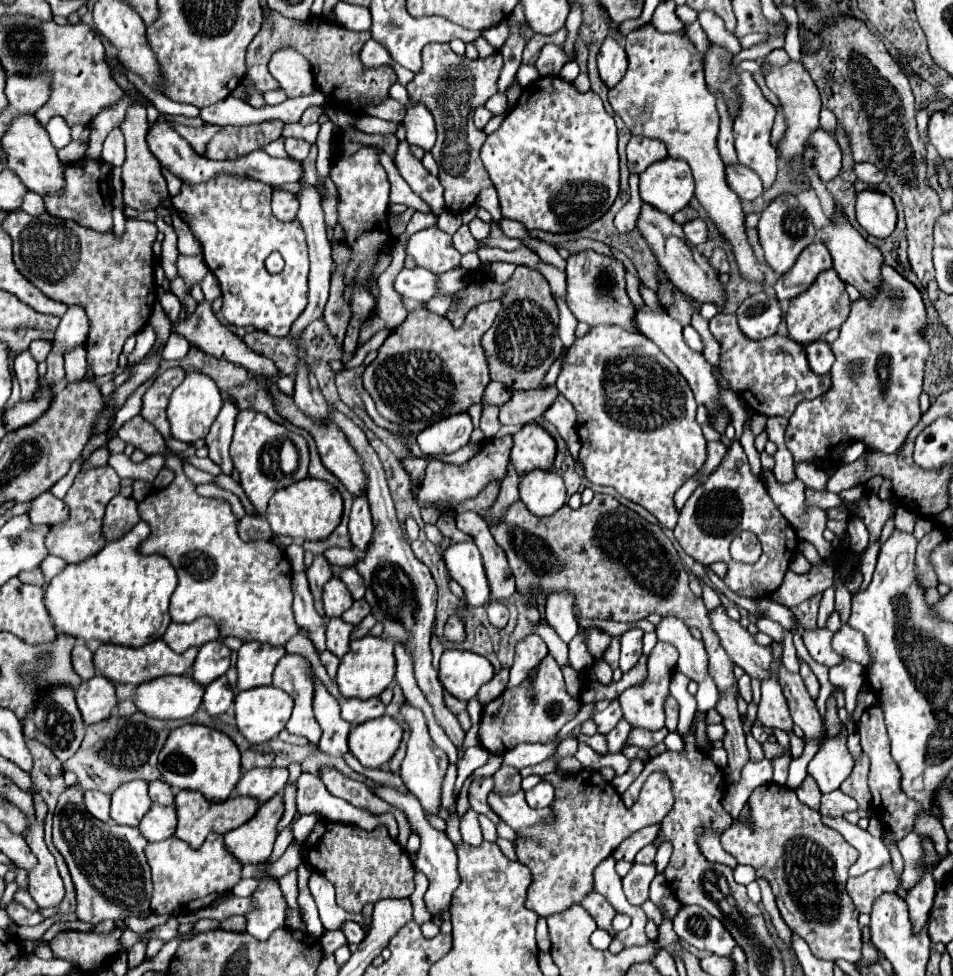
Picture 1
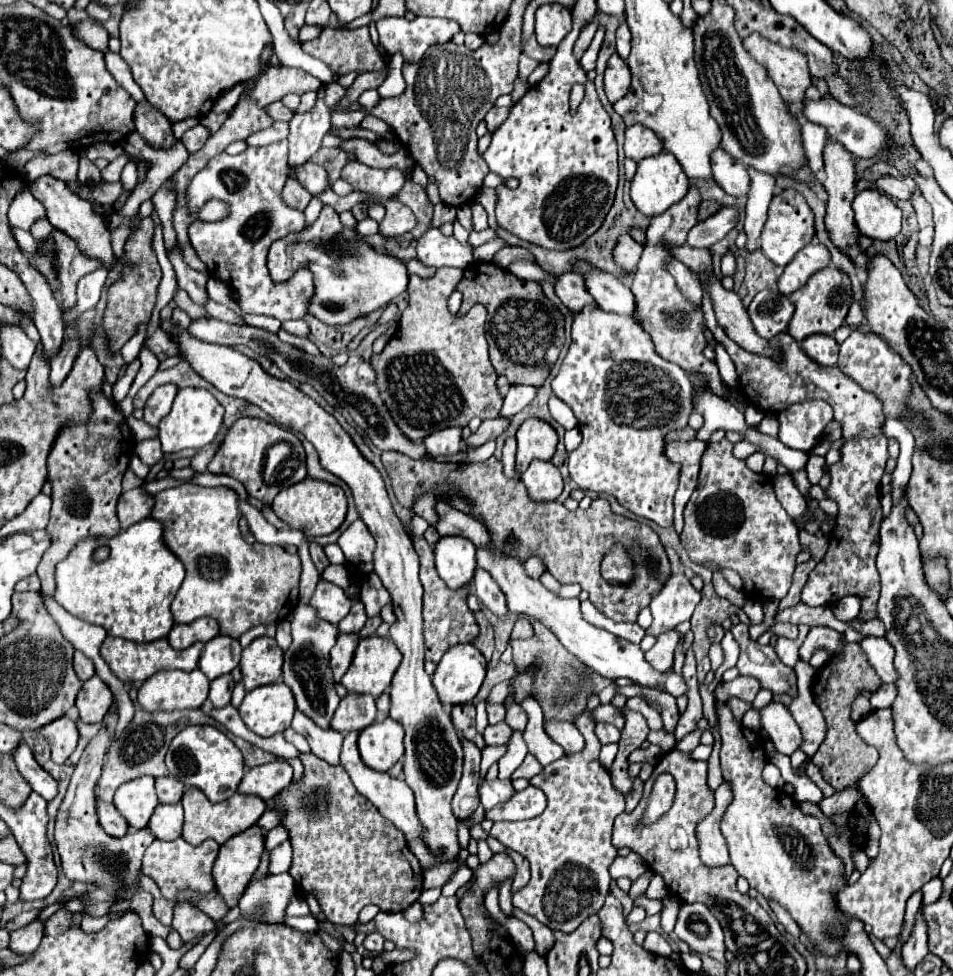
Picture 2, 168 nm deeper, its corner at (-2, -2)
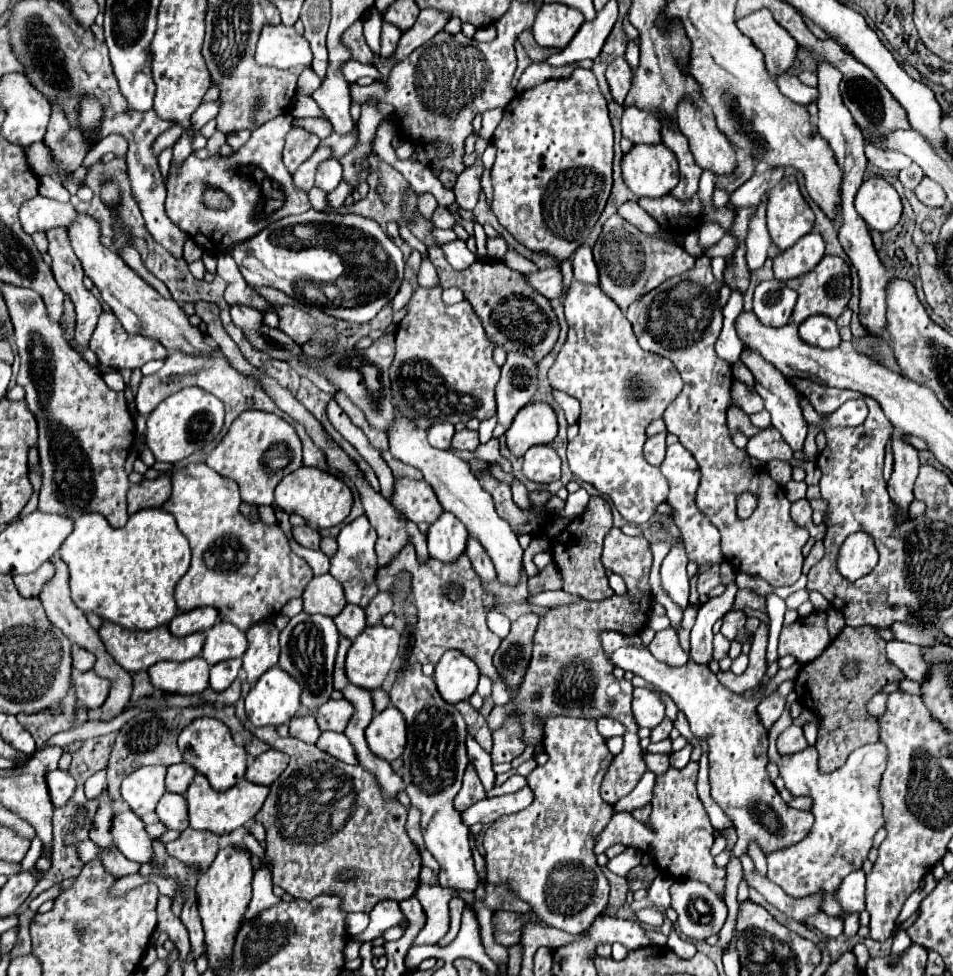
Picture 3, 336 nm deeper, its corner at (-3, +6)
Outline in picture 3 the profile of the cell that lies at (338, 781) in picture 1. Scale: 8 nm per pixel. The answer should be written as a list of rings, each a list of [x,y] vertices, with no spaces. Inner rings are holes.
[[[246,720],[246,722],[244,722],[244,728],[250,730],[256,738],[268,742],[272,748],[278,748],[278,750],[282,750],[282,752],[286,752],[286,754],[290,756],[288,768],[286,768],[286,770],[282,772],[282,776],[270,786],[270,794],[268,794],[268,798],[266,798],[262,810],[254,816],[254,820],[266,828],[266,856],[264,856],[264,860],[266,860],[266,864],[270,864],[272,884],[280,886],[280,888],[282,888],[284,892],[288,892],[290,896],[302,898],[302,900],[312,900],[312,898],[316,898],[316,894],[330,892],[330,890],[332,890],[332,892],[338,892],[338,894],[342,896],[342,908],[344,908],[344,912],[348,912],[348,914],[350,914],[350,912],[370,912],[370,910],[372,910],[378,902],[382,902],[382,900],[396,900],[396,902],[402,902],[402,900],[410,898],[410,896],[416,892],[416,888],[418,888],[418,874],[420,874],[422,862],[420,862],[418,848],[412,844],[412,840],[408,838],[406,828],[404,828],[404,824],[406,824],[406,808],[404,808],[398,800],[386,800],[386,798],[382,796],[382,790],[380,790],[380,786],[378,786],[378,780],[374,778],[374,774],[372,774],[370,770],[366,770],[366,768],[362,768],[362,766],[344,764],[342,760],[338,760],[338,758],[334,758],[334,756],[322,752],[318,746],[306,744],[306,742],[296,740],[296,738],[292,738],[292,736],[280,738],[278,732],[276,732],[276,728],[272,728],[272,726],[256,728],[252,722]],[[344,868],[346,868],[346,870],[354,870],[354,872],[358,874],[358,878],[356,878],[356,880],[350,880],[350,882],[336,882],[338,870],[344,870]]]

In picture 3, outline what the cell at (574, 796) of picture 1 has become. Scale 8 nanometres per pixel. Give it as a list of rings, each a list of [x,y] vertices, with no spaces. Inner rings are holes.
[[[550,718],[544,726],[542,746],[548,754],[548,762],[534,768],[534,772],[530,772],[526,778],[528,786],[534,792],[534,802],[522,812],[498,818],[498,822],[494,822],[484,832],[484,860],[488,882],[500,884],[510,880],[518,898],[530,902],[532,912],[540,916],[546,924],[570,934],[582,934],[590,928],[594,918],[604,912],[608,904],[610,886],[600,866],[596,864],[592,848],[594,838],[606,828],[606,822],[610,822],[612,818],[612,806],[606,804],[600,796],[600,782],[612,762],[612,754],[606,746],[606,738],[602,738],[596,730],[596,720],[586,718]]]

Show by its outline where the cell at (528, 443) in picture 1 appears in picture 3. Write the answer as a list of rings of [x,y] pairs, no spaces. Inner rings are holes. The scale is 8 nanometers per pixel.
[[[532,402],[518,410],[510,430],[506,430],[506,444],[514,456],[524,456],[528,448],[550,444],[556,438],[558,422],[550,404]]]

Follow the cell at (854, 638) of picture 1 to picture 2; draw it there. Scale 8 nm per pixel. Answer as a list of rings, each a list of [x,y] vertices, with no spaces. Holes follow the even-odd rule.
[[[867,636],[859,642],[859,646],[867,656],[867,662],[875,668],[881,682],[891,684],[897,678],[897,672],[893,668],[893,656],[895,656],[893,646],[889,646],[889,642],[879,636]]]

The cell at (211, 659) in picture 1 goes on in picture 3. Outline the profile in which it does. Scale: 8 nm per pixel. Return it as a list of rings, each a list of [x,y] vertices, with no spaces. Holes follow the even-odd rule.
[[[220,620],[206,632],[202,656],[208,660],[208,664],[230,658],[242,658],[244,652],[246,652],[246,634],[238,630],[234,624]]]

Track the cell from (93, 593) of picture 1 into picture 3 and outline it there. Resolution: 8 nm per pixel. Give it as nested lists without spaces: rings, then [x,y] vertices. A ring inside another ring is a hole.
[[[144,508],[132,514],[124,528],[112,528],[102,514],[82,514],[58,556],[68,566],[70,596],[82,612],[94,612],[130,630],[152,630],[178,614],[174,586],[190,566],[190,548],[164,508]]]

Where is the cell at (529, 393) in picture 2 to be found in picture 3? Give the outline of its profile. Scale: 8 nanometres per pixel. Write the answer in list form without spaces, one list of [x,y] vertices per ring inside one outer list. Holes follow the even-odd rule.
[[[496,414],[492,416],[492,418],[484,420],[480,423],[478,430],[480,444],[485,444],[492,438],[493,430],[496,427],[497,423],[498,419]]]

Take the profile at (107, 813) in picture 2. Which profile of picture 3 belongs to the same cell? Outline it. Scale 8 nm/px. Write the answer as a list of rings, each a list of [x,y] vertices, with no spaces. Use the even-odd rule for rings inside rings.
[[[130,810],[118,812],[114,818],[114,840],[118,850],[138,864],[154,864],[152,838],[144,830],[144,822]]]

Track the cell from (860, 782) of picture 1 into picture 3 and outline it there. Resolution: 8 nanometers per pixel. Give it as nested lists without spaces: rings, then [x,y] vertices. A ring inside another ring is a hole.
[[[844,626],[822,656],[800,668],[794,680],[794,692],[798,694],[798,702],[820,718],[816,740],[820,772],[834,772],[838,766],[842,766],[842,762],[846,762],[850,750],[880,740],[878,720],[868,714],[866,704],[886,684],[900,680],[904,680],[902,670],[886,662],[886,640],[872,626]],[[850,660],[858,662],[860,672],[858,678],[846,682],[846,678],[842,678],[842,666]]]

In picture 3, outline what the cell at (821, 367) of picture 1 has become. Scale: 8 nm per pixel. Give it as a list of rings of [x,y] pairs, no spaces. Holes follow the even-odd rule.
[[[816,314],[812,318],[806,318],[802,322],[802,326],[798,326],[798,334],[800,338],[808,344],[812,336],[812,344],[810,346],[818,346],[818,348],[838,348],[840,346],[840,336],[838,336],[838,326],[836,320]]]

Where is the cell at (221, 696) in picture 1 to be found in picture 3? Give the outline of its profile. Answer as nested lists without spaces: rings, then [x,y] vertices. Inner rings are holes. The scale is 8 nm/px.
[[[232,658],[232,660],[224,660],[224,662],[214,664],[210,668],[210,688],[216,692],[226,690],[234,682],[234,678],[240,674],[240,668],[242,668],[240,658]]]

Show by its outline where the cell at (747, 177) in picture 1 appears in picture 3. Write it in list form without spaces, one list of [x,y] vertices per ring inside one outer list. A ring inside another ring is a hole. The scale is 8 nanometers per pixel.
[[[682,100],[678,104],[678,108],[676,108],[676,122],[678,122],[682,134],[688,138],[690,152],[694,154],[694,160],[696,160],[696,164],[700,168],[710,168],[716,176],[734,172],[734,168],[736,168],[736,152],[734,152],[732,144],[726,140],[726,136],[718,130],[716,118],[708,108],[704,108],[702,104],[690,102],[690,100]]]

